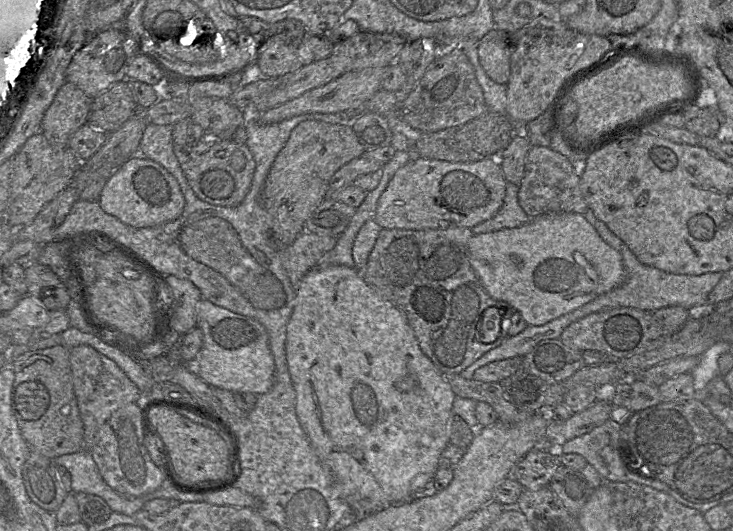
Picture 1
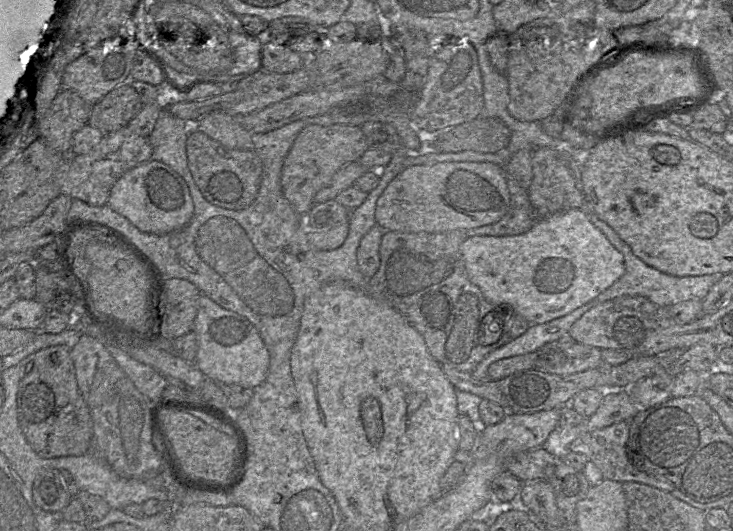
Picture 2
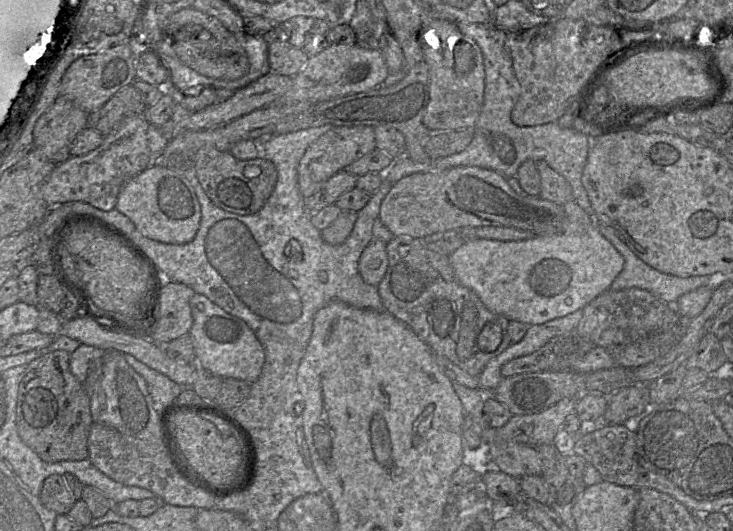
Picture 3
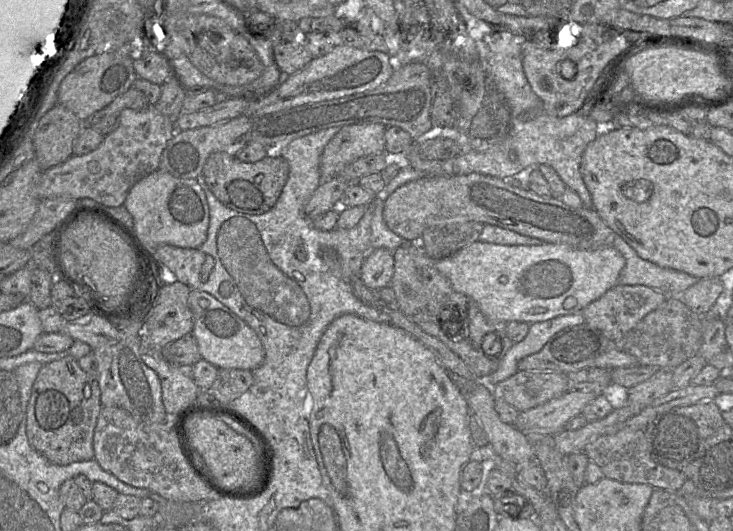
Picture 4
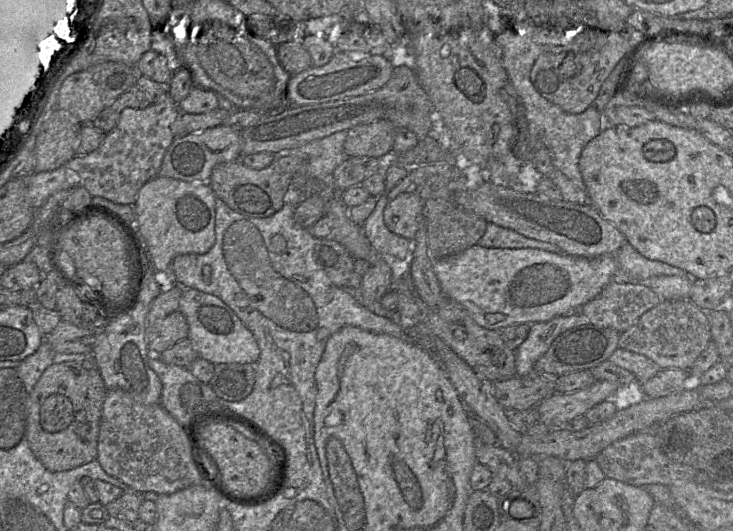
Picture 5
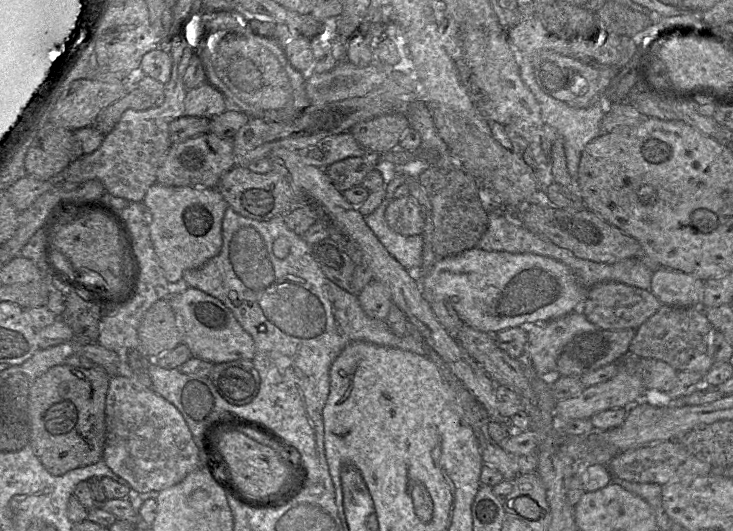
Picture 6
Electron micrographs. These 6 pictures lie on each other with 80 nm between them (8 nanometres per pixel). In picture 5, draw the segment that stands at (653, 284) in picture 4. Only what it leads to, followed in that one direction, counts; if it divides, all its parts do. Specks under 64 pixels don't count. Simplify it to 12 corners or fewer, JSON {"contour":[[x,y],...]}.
{"contour":[[628,242],[616,252],[614,282],[655,276],[689,277],[680,268],[643,257]]}

